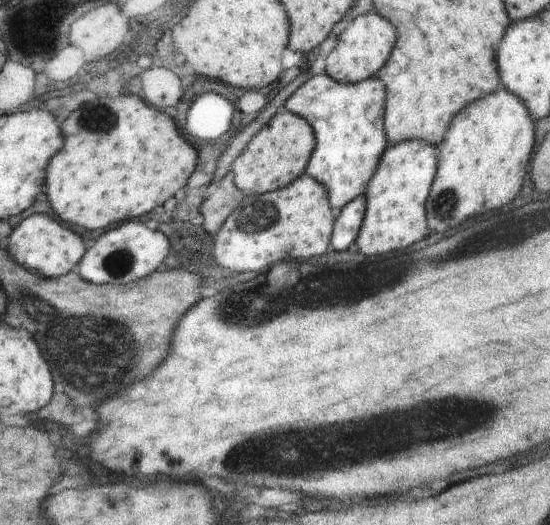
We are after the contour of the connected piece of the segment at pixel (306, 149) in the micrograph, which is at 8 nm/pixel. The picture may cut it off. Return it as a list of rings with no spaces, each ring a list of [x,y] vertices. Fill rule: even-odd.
[[[280,109],[259,129],[243,152],[234,158],[232,173],[235,186],[247,195],[260,195],[285,188],[305,173],[315,145],[316,136],[311,125],[304,118]]]

